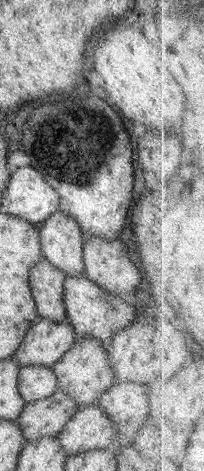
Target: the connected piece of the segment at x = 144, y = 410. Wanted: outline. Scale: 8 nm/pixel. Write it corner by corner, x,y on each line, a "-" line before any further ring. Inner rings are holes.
142,382
114,383
111,389
102,393
99,403
107,416
118,425
120,439
118,445
130,445
130,433
136,433
148,417
150,399
148,387

